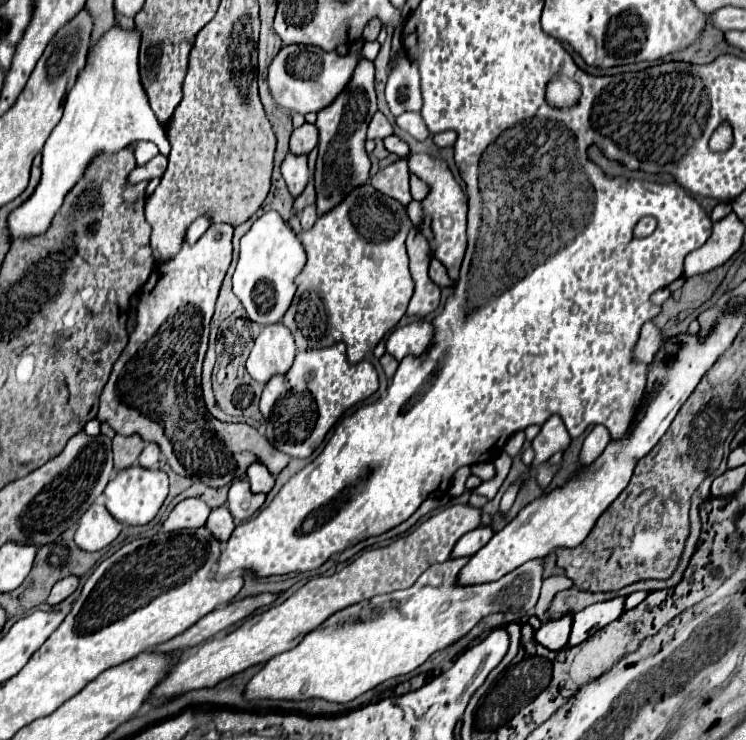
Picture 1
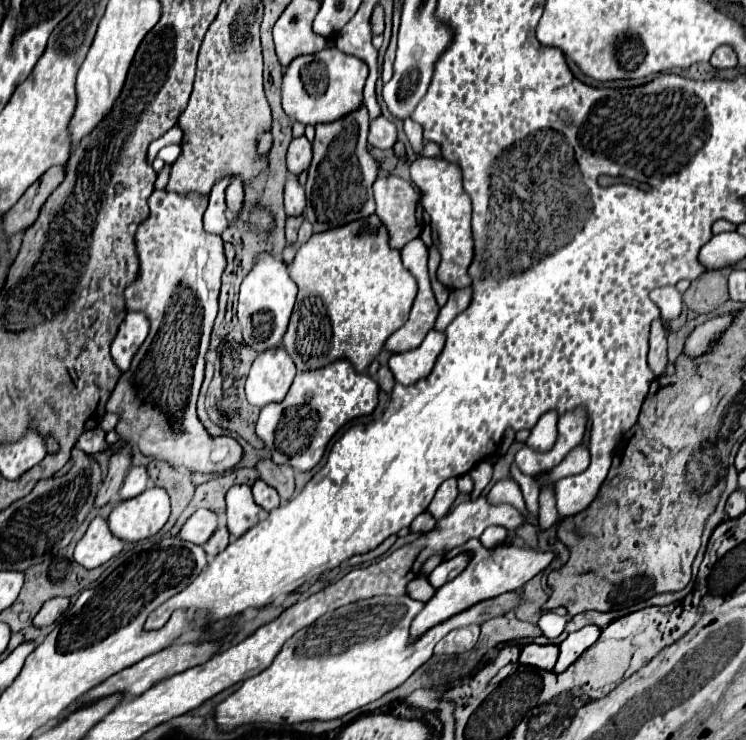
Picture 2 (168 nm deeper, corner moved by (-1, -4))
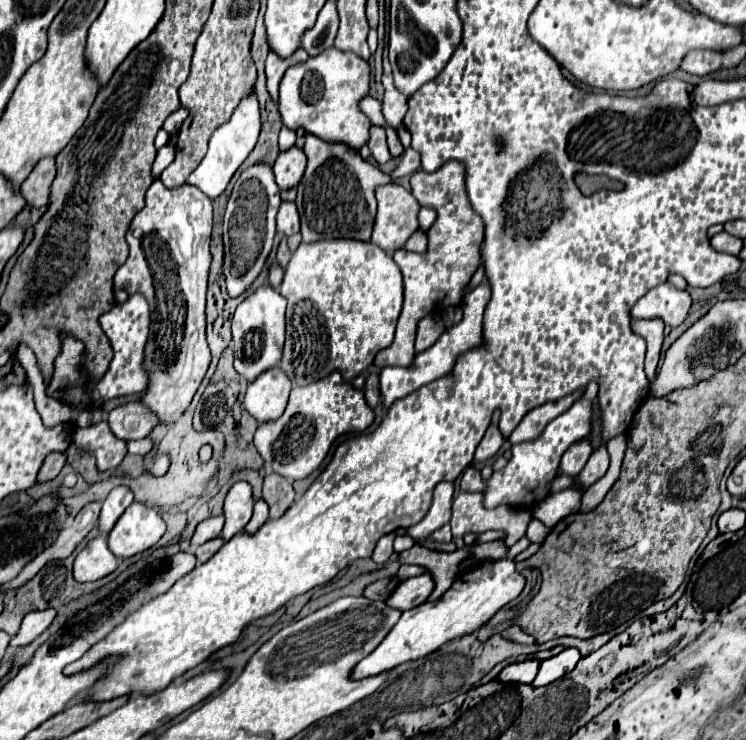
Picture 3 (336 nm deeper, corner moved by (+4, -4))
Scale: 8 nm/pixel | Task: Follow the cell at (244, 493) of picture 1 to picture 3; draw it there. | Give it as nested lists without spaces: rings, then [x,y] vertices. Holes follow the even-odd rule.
[[[237,481],[227,497],[225,497],[225,527],[221,531],[221,537],[229,541],[235,533],[241,533],[245,525],[251,519],[253,513],[253,499],[251,499],[251,485],[247,481]]]

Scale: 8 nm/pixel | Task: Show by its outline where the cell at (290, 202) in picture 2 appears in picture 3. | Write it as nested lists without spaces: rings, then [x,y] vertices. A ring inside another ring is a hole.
[[[283,201],[277,213],[277,231],[283,235],[293,235],[299,231],[299,213],[295,203]]]

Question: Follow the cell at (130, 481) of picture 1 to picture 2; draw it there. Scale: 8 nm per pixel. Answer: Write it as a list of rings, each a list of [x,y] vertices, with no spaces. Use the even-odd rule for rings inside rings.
[[[152,487],[128,503],[116,503],[108,523],[114,537],[128,543],[138,543],[156,535],[166,525],[168,517],[168,493],[160,487]]]

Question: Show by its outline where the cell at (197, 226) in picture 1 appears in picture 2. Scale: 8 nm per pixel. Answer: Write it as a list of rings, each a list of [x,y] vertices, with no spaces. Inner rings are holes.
[[[222,177],[212,185],[210,191],[210,201],[208,201],[208,209],[204,213],[204,229],[208,233],[222,233],[228,227],[226,221],[226,201],[224,201],[224,191],[230,185],[230,177]]]

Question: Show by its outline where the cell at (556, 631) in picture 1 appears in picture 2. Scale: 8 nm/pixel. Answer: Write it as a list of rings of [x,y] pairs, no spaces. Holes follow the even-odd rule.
[[[530,643],[530,645],[522,647],[518,663],[526,665],[526,667],[536,667],[536,669],[542,669],[542,671],[552,671],[552,667],[556,663],[556,655],[558,655],[556,645]]]

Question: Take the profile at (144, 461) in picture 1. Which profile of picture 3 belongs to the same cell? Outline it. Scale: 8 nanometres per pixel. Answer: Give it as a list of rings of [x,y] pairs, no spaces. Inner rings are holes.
[[[125,485],[115,487],[103,501],[103,509],[99,515],[101,533],[107,533],[131,503],[133,503],[133,491]]]

